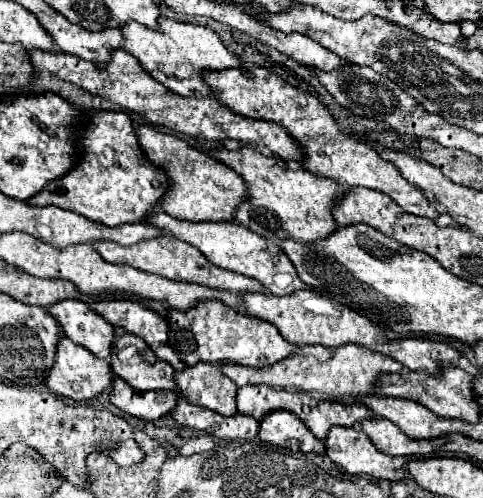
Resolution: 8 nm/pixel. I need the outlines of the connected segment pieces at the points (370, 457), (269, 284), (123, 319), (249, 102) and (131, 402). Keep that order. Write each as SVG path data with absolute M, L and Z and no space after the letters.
M334 426L330 428L328 436L326 436L326 454L330 456L332 462L340 464L348 474L362 474L362 476L372 476L372 478L384 478L390 482L398 482L404 478L406 472L406 464L408 458L400 458L400 456L386 456L382 452L378 452L374 448L374 444L370 442L370 438L358 428L358 426Z
M158 208L152 210L144 222L154 224L156 228L162 228L164 234L170 234L178 240L184 240L184 242L196 246L214 266L258 280L276 296L286 296L286 294L292 294L294 290L308 288L298 278L292 262L288 260L288 256L284 254L284 250L278 244L274 244L270 238L250 232L248 228L244 228L236 222L184 222L184 220L176 220L172 216L168 216L164 210L158 210Z
M110 298L110 300L96 300L92 310L98 312L106 322L114 328L122 328L130 332L152 348L152 352L174 366L174 370L184 370L186 364L176 356L176 352L168 346L168 324L166 320L136 300L126 298Z
M246 66L246 68L254 74L254 80L246 80L242 76L244 68L234 68L234 70L228 68L222 72L204 72L204 80L212 88L216 98L222 104L226 104L232 112L242 114L246 118L254 118L254 120L276 122L282 128L286 128L286 132L292 136L292 140L296 140L298 146L302 148L300 164L306 170L314 172L316 176L332 178L338 184L344 184L350 188L364 186L364 188L384 192L404 212L410 212L414 216L426 216L432 220L438 218L436 208L430 204L430 200L424 192L420 192L416 186L408 184L402 178L402 174L398 172L398 168L394 168L394 164L380 158L370 144L344 134L340 130L338 122L332 118L332 114L312 94L294 88L292 84L284 82L280 76L276 76L274 72L270 72L266 68L258 68L258 66Z
M114 376L110 402L130 416L136 416L142 420L158 420L164 414L174 410L178 402L178 392L166 392L166 390L138 392L130 388L122 378Z

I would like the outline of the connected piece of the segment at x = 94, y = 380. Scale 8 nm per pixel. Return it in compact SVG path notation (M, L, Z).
M62 336L62 340L58 340L54 368L50 368L50 376L46 376L46 386L52 392L72 398L72 400L90 400L90 398L98 396L102 390L112 386L112 370L110 370L108 360L96 358L94 354L86 352L86 348L74 344L66 336Z

